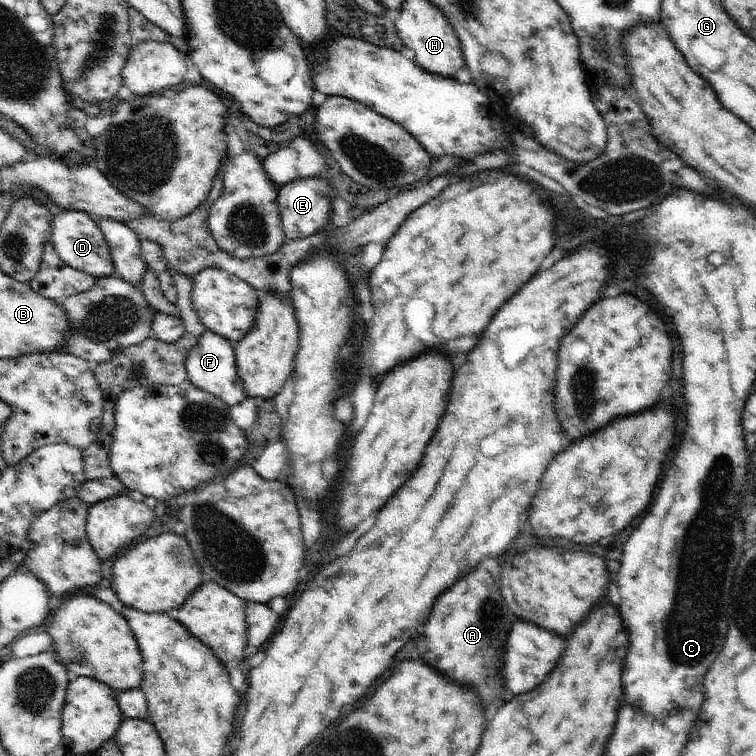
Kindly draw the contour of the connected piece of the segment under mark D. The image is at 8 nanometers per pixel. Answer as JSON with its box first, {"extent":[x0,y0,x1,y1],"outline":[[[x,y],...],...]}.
{"extent":[51,211,114,278],"outline":[[[84,211],[62,212],[54,217],[51,226],[52,246],[68,266],[86,272],[94,278],[113,276],[114,262],[112,262],[112,254],[109,252],[109,244],[104,238],[104,233],[98,228],[98,224],[93,222],[89,214]]]}

